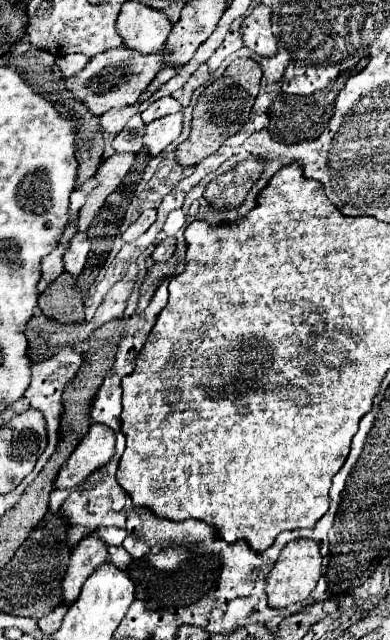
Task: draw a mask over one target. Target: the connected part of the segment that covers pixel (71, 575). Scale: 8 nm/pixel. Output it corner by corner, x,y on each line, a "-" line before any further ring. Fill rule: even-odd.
92,535
84,537
72,551
70,565
62,579
62,603
64,605
72,605
72,601
76,601
84,581
92,575
92,569
96,569
100,561
108,561
106,545

